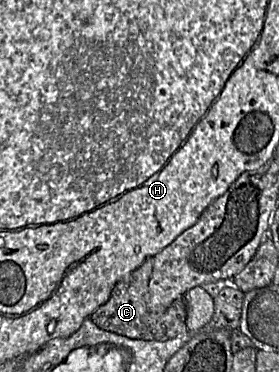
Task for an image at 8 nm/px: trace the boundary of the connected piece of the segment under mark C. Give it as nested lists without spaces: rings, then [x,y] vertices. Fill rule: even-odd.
[[[150,257],[114,286],[107,302],[91,314],[90,320],[102,330],[146,341],[166,341],[189,332],[186,326],[186,307],[183,298],[175,300],[161,314],[148,310],[148,286],[152,270],[153,257]]]

